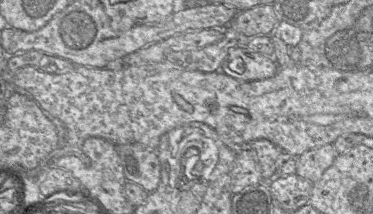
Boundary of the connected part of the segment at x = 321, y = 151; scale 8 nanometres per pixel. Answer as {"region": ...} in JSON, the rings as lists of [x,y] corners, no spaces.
{"region":[[[333,144],[306,151],[298,157],[296,174],[314,184],[322,178],[338,155]]]}

